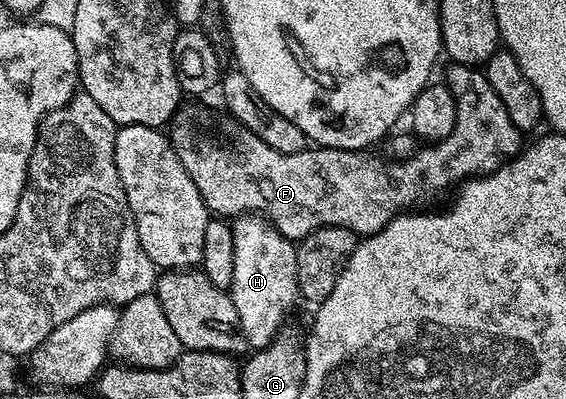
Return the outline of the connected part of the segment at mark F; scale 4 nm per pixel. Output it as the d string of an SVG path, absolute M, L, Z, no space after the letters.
M450 63L449 69L446 70L443 76L443 82L451 90L451 94L457 99L457 113L455 114L455 130L451 130L451 134L446 140L436 141L432 146L425 146L418 151L417 155L409 157L407 160L390 159L386 162L380 155L369 156L368 151L358 150L355 152L348 152L342 148L323 148L320 146L314 147L312 150L306 150L299 154L279 154L279 150L271 150L271 146L267 146L267 142L263 142L259 138L255 138L255 134L251 134L246 128L240 126L233 126L229 132L229 141L215 140L211 136L207 136L200 128L203 122L201 112L197 108L188 108L182 106L177 109L176 114L173 116L171 123L167 128L167 135L169 143L172 144L173 149L177 152L179 162L183 162L183 170L187 170L187 174L191 178L191 182L195 182L195 190L199 190L199 194L203 198L205 207L209 209L210 213L217 218L236 218L246 214L256 214L264 216L269 223L274 224L279 230L279 234L283 234L289 240L299 242L307 234L311 234L320 228L327 226L339 226L346 228L352 232L356 232L358 237L364 238L375 234L379 230L383 230L383 226L387 226L387 222L391 222L396 216L402 215L406 210L412 209L414 206L429 206L432 200L437 200L449 187L460 186L466 180L473 179L474 176L485 176L488 172L494 172L495 169L501 167L507 160L513 160L518 154L523 151L523 133L521 129L515 126L515 122L511 122L511 118L507 114L506 108L503 107L503 101L499 99L499 94L495 94L495 90L491 90L491 82L487 82L484 71L480 67L472 64L455 64Z

